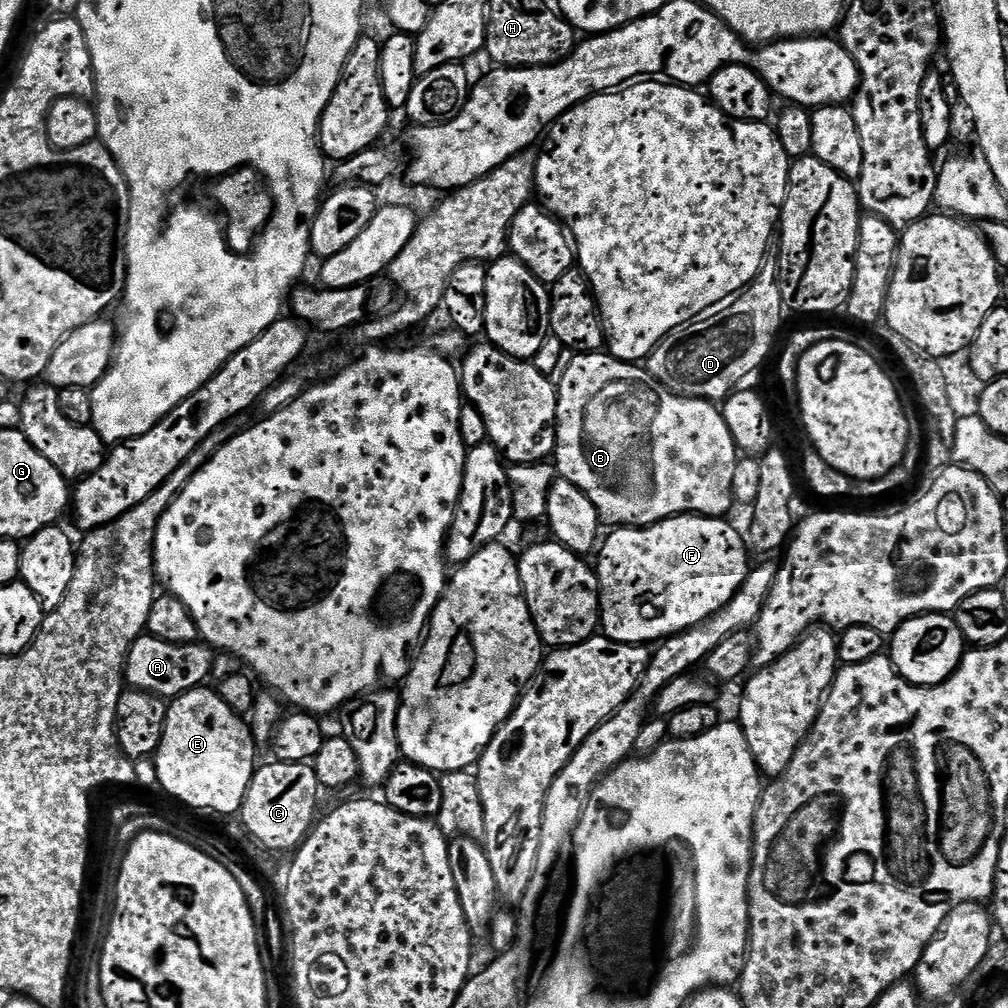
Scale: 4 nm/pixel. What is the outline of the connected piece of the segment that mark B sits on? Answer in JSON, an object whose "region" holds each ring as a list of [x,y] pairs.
{"region":[[[601,350],[598,352],[581,352],[571,357],[572,361],[564,368],[564,373],[558,379],[558,387],[556,389],[556,450],[554,453],[554,465],[557,473],[563,479],[574,482],[574,486],[578,486],[578,490],[582,490],[586,494],[586,498],[590,498],[590,502],[594,502],[594,506],[598,510],[601,521],[608,526],[619,526],[621,528],[647,528],[650,524],[657,524],[663,520],[669,520],[672,516],[686,516],[695,514],[697,516],[715,516],[717,518],[727,517],[728,511],[734,508],[734,501],[732,491],[734,490],[734,470],[736,468],[736,461],[738,459],[738,449],[734,438],[730,434],[730,426],[726,426],[726,418],[723,411],[713,401],[710,400],[695,400],[689,396],[679,396],[670,391],[666,386],[659,384],[656,379],[650,375],[647,367],[641,366],[639,363],[626,364],[623,360],[616,360],[607,351]]]}

